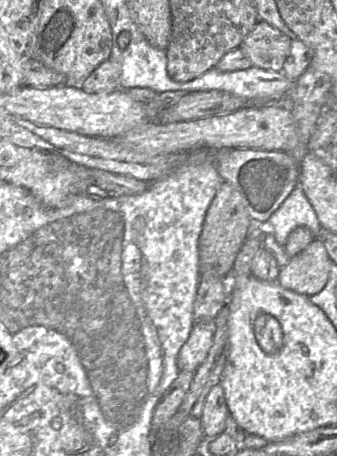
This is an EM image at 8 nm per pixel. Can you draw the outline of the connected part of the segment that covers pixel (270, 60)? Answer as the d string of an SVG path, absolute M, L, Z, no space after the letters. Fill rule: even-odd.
M259 21L243 40L239 49L250 60L252 67L272 72L282 72L290 53L292 39L264 21Z

